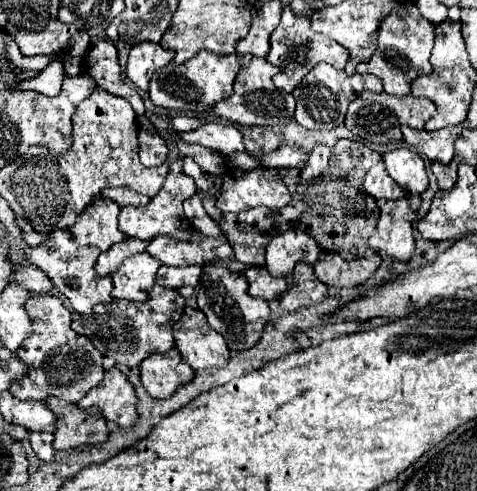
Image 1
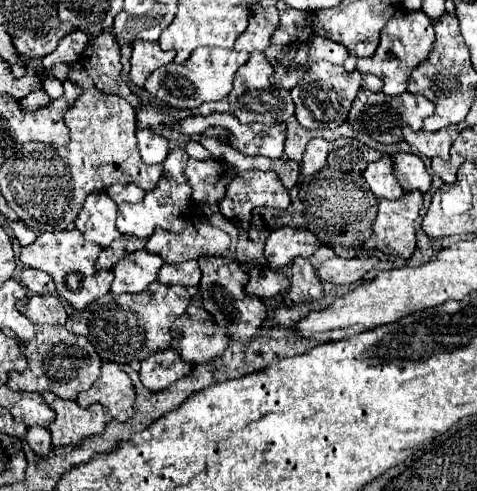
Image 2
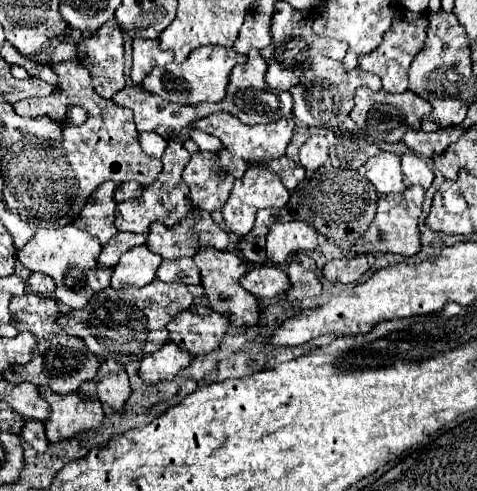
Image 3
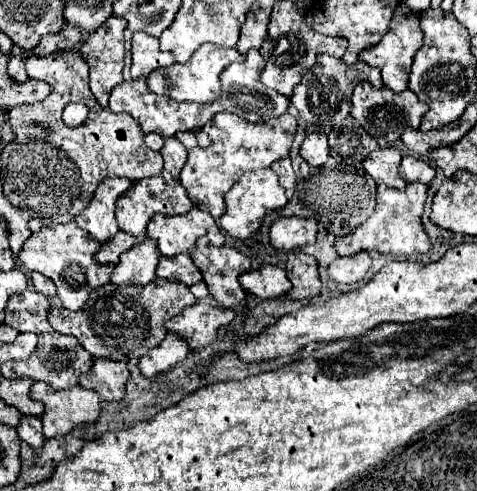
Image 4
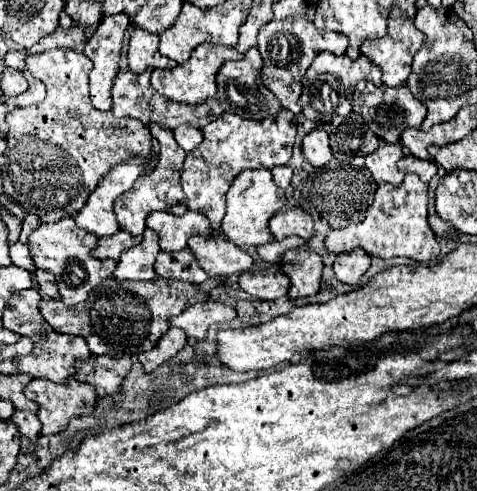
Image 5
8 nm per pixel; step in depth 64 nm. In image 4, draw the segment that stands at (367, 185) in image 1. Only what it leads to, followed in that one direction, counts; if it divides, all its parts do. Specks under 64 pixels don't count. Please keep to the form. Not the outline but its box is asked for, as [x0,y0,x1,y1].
[364,146,406,190]

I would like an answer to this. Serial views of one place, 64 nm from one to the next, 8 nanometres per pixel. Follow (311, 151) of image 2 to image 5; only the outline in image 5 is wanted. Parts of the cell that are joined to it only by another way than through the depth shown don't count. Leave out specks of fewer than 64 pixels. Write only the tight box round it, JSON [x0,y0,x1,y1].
[302,126,332,168]

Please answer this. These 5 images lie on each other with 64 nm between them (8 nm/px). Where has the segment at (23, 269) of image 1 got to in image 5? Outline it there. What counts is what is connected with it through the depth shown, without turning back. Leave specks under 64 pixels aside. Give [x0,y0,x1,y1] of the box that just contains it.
[34,270,60,298]

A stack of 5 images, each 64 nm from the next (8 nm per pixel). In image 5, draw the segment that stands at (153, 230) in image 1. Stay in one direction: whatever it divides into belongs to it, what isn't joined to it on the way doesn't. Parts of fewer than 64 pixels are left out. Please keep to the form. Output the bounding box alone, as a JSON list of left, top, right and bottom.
[114,122,186,234]

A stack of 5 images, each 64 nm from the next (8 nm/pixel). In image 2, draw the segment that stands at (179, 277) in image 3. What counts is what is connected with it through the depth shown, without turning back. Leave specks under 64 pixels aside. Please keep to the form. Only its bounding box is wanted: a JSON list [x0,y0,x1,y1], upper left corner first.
[158,260,200,286]

